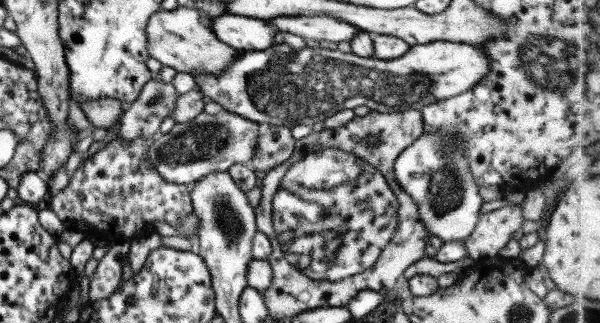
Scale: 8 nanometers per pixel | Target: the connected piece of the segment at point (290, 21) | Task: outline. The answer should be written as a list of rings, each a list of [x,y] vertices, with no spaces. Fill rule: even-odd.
[[[278,16],[268,19],[268,22],[280,32],[290,32],[304,39],[319,41],[350,41],[360,28],[330,16]]]

